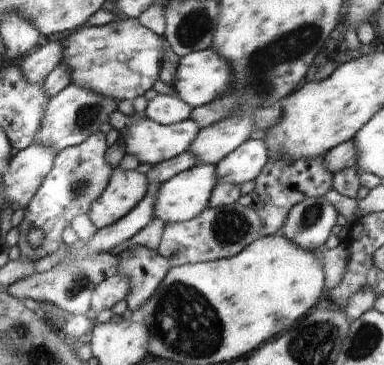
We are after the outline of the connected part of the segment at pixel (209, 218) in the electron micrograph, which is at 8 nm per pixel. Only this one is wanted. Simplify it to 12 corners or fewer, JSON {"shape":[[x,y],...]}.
{"shape":[[253,205],[165,222],[172,266],[233,258],[261,237]]}

